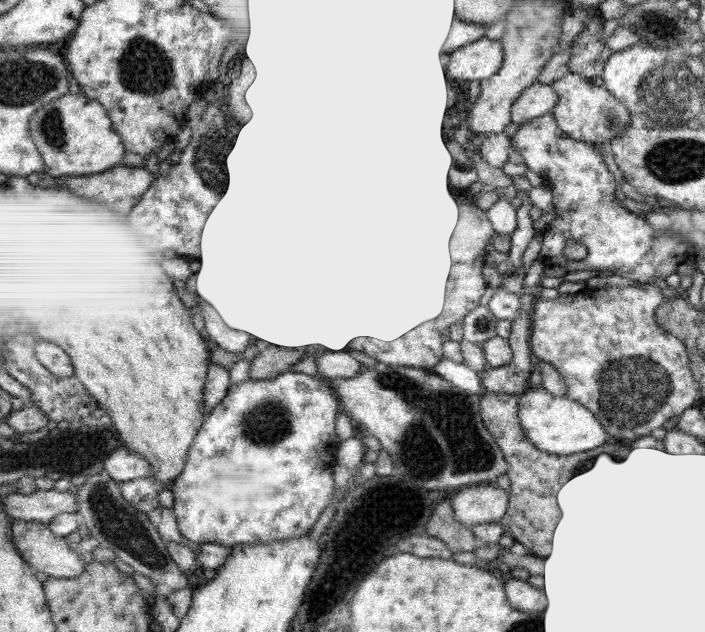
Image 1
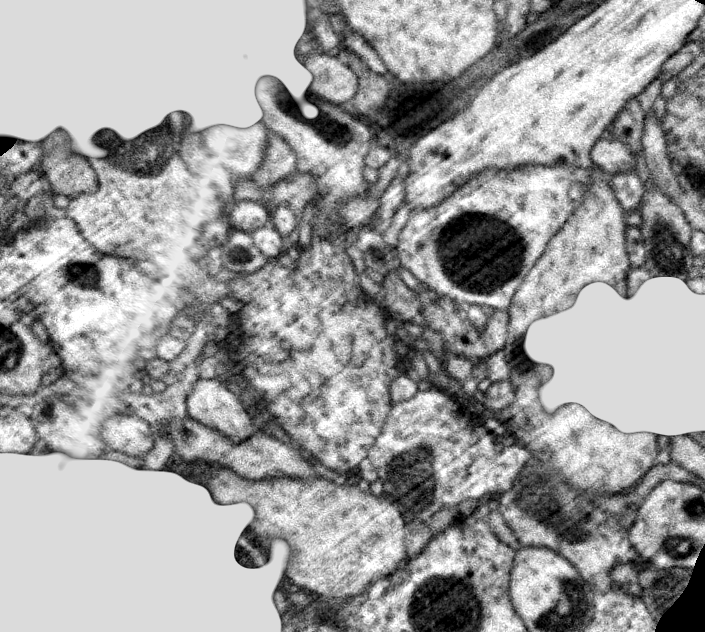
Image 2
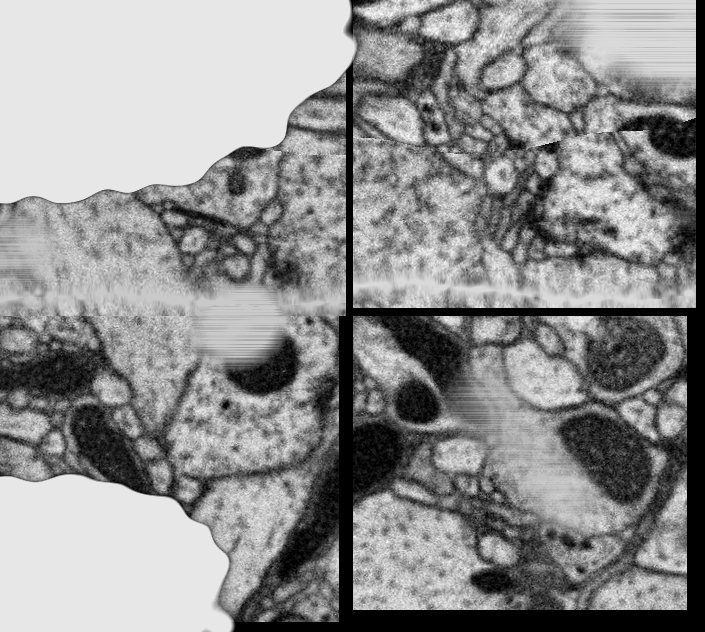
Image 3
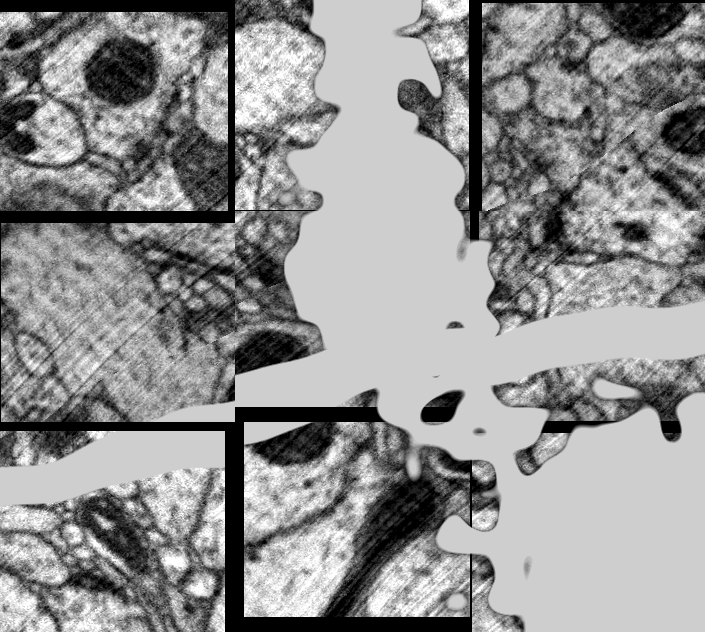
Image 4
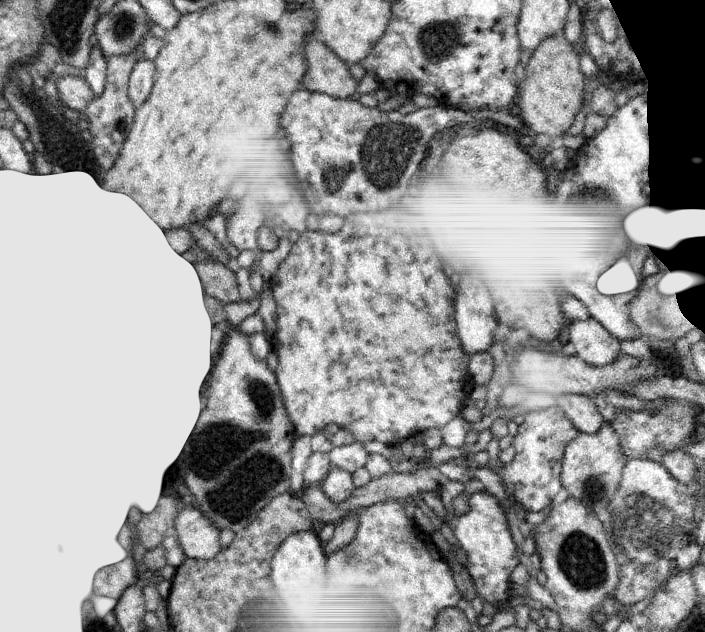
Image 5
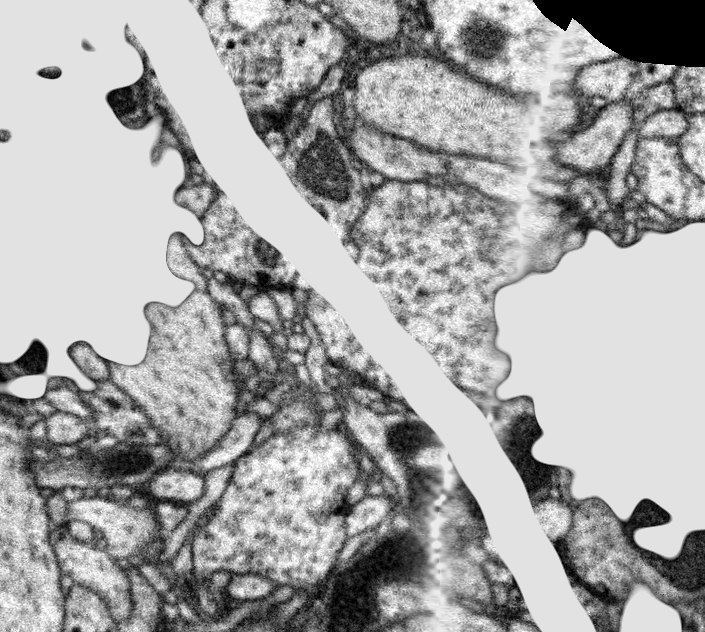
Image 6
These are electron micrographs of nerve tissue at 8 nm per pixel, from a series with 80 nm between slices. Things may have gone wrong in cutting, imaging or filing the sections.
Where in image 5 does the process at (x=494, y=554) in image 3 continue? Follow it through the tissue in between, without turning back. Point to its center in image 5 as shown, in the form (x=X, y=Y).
(x=131, y=607)

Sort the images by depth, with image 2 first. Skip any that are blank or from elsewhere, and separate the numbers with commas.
2, 4, 3, 1, 5, 6

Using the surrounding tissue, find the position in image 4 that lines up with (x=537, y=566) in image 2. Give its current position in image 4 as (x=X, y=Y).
(x=55, y=148)

